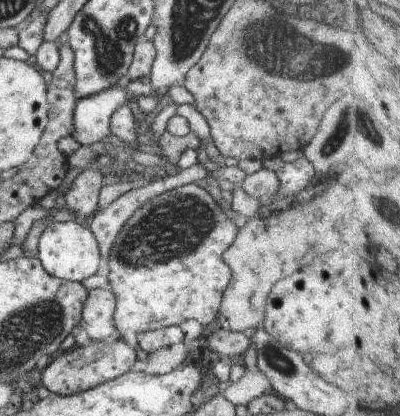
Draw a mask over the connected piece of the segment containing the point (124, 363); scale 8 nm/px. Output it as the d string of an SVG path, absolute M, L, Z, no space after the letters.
M121 339L112 344L106 341L92 341L84 347L75 345L48 361L47 366L41 371L41 384L50 394L72 395L129 372L136 360L135 357L135 350Z

